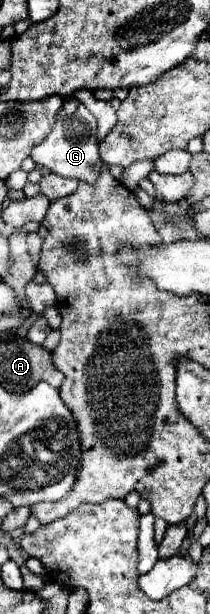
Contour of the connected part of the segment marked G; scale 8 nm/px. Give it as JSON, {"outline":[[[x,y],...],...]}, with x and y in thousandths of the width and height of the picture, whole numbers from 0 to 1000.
{"outline":[[[333,158],[305,164],[295,178],[267,187],[267,200],[248,213],[219,220],[219,226],[190,236],[152,243],[152,259],[171,262],[171,269],[200,269],[229,279],[257,279],[267,285],[295,285],[295,288],[381,292],[410,298],[448,298],[467,292],[486,259],[467,249],[457,197],[362,158]]]}

